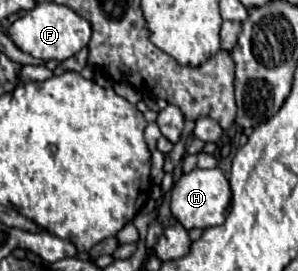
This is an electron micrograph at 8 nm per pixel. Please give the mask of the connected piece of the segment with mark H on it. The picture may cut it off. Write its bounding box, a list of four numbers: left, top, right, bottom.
[171,169,231,229]

